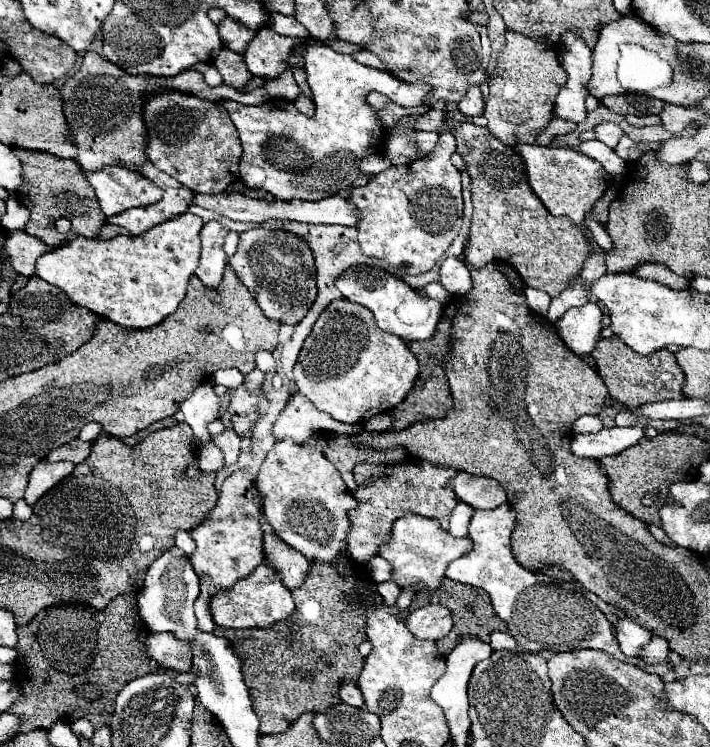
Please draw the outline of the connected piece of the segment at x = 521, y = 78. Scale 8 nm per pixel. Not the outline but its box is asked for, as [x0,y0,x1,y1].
[483,31,567,143]

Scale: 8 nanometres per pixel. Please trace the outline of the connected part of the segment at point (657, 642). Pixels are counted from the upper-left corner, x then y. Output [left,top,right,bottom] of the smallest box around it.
[637,635,669,665]

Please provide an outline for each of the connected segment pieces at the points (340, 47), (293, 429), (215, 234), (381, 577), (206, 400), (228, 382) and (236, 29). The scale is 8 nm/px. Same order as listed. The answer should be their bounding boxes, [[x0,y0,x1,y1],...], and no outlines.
[[313,39,363,53],[273,391,355,443],[195,221,227,289],[367,555,393,583],[181,381,221,449],[213,369,243,389],[219,17,255,53]]

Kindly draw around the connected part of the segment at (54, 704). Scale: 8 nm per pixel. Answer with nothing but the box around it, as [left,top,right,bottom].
[9,593,159,731]

